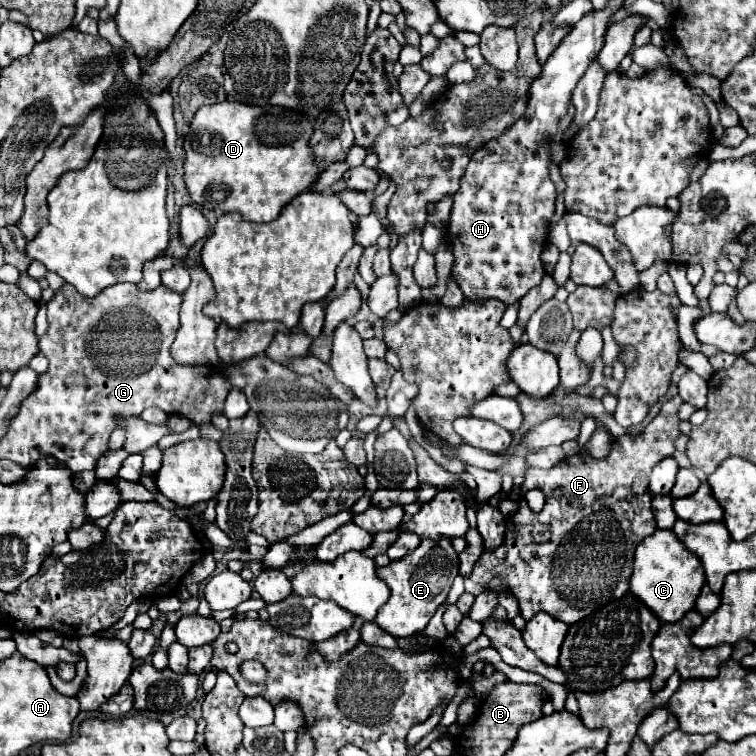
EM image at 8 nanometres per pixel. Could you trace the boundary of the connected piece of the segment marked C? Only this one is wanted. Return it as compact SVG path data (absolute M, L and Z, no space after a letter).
M656 529L654 535L646 537L636 547L630 591L640 597L662 623L680 621L688 611L692 611L704 581L702 563L698 561L698 557L694 557L694 553L688 553L688 549L676 539L676 533L672 529Z

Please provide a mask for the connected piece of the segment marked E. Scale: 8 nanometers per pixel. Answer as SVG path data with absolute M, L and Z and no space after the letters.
M422 539L414 553L400 561L392 561L386 567L380 567L376 573L388 585L390 599L380 607L374 623L380 629L386 629L386 633L392 637L412 637L426 629L436 609L446 601L452 581L458 575L458 553L452 549L450 539L442 539L438 543Z

